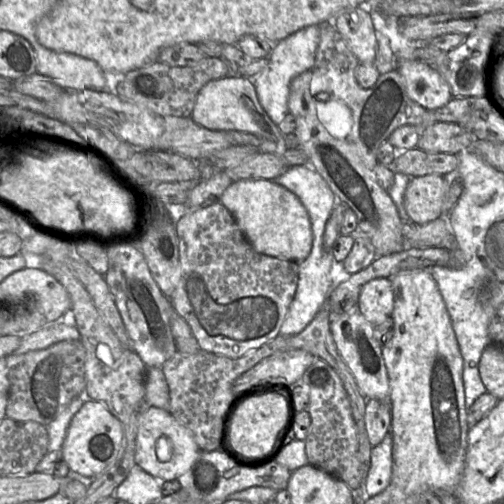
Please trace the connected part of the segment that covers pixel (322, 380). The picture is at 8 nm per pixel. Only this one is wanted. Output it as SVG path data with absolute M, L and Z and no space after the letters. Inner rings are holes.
M315 358L315 361L304 372L302 384L307 387L310 397L308 412L311 416L311 426L305 440L308 462L343 481L351 490L358 489L364 481L364 464L359 460L357 425L352 415L349 398L339 375L327 362Z

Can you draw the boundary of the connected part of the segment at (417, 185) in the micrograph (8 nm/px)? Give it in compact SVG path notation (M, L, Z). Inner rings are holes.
M438 174L413 177L404 194L404 207L409 220L425 225L443 216L443 205L449 177Z

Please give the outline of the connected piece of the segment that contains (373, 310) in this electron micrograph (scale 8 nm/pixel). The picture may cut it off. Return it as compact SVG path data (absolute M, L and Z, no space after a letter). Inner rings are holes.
M380 277L367 282L360 291L357 309L372 325L381 323L391 316L394 309L391 279Z

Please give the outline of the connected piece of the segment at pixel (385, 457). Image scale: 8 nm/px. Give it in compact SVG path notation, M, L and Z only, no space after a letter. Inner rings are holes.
M388 433L381 443L372 447L366 490L370 497L383 492L392 477L392 436Z

